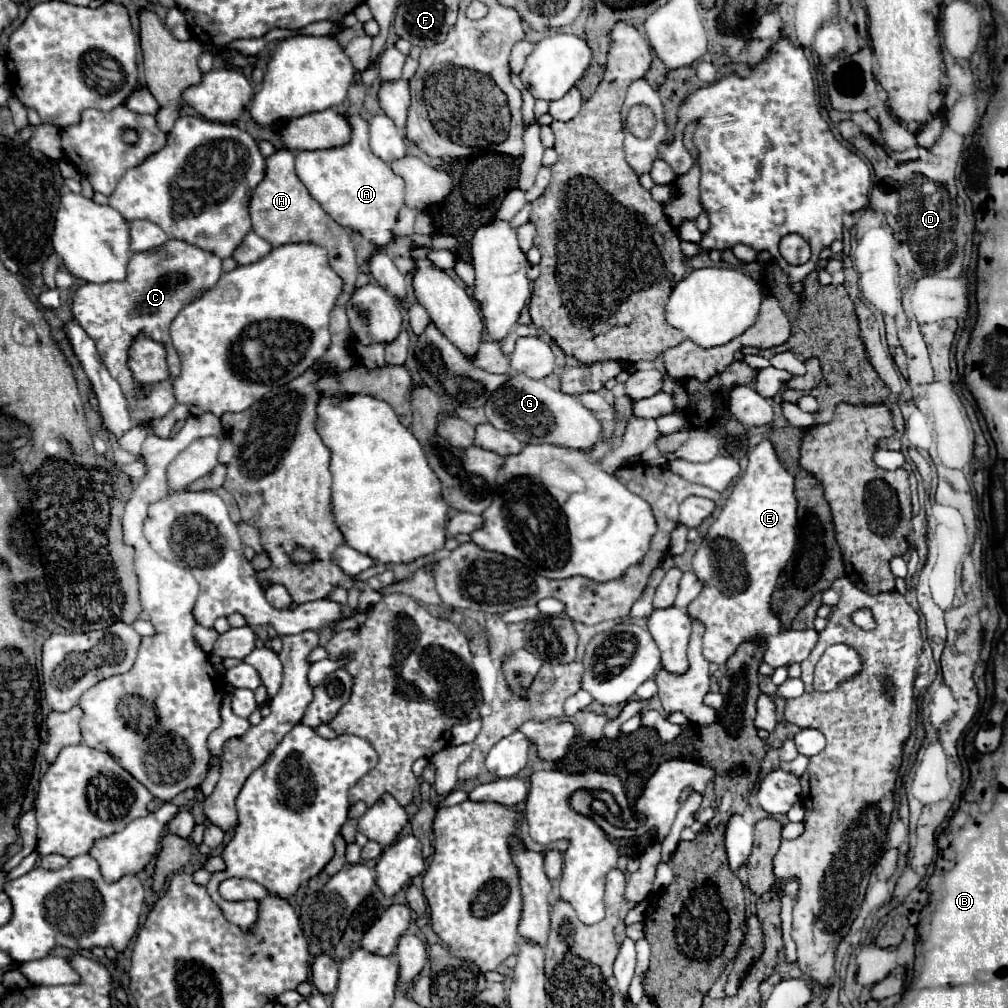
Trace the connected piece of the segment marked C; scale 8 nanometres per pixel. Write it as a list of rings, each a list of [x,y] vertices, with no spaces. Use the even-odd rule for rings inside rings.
[[[168,240],[166,246],[162,244],[160,248],[154,248],[154,250],[148,250],[148,252],[136,252],[130,262],[128,262],[128,276],[124,282],[106,282],[106,284],[82,284],[74,296],[74,304],[72,304],[72,314],[74,318],[80,322],[80,326],[86,330],[86,334],[96,342],[96,348],[100,352],[100,358],[104,362],[104,366],[110,370],[110,374],[118,380],[118,384],[122,386],[124,390],[124,396],[128,400],[128,410],[130,410],[130,418],[134,424],[148,424],[156,418],[162,418],[168,410],[174,408],[176,404],[176,398],[172,394],[172,380],[180,374],[180,358],[178,358],[178,352],[176,348],[172,346],[170,342],[170,336],[168,336],[168,328],[170,328],[170,322],[174,320],[174,316],[178,316],[178,312],[190,304],[192,300],[200,298],[208,288],[212,288],[212,284],[218,282],[222,274],[222,260],[214,254],[214,252],[208,252],[208,250],[202,250],[202,248],[196,248],[184,240]],[[138,332],[146,332],[146,336],[150,336],[152,340],[158,340],[166,346],[168,350],[168,368],[170,368],[170,374],[172,378],[166,380],[166,382],[160,382],[156,386],[144,386],[140,388],[134,380],[132,380],[132,374],[126,366],[126,352],[128,352],[128,346],[132,342],[132,338],[138,334]]]

